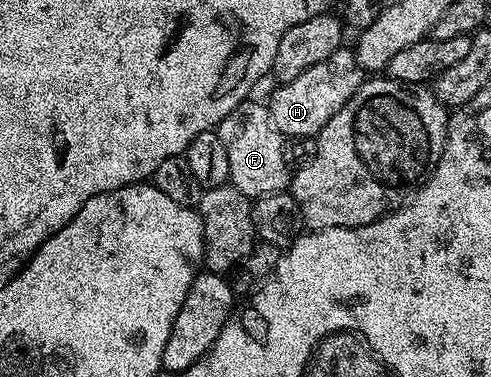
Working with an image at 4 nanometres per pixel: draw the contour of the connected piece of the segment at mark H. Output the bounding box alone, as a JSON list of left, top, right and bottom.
[266,47,362,137]

